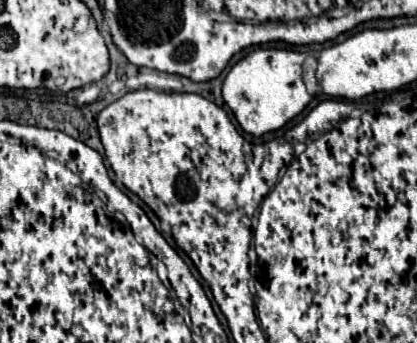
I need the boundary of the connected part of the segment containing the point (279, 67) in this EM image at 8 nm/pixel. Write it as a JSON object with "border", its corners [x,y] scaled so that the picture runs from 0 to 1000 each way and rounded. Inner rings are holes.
{"border":[[[612,143],[554,195],[535,236],[535,289],[588,388],[626,399],[664,382],[736,312],[741,271],[727,242],[727,178],[751,155],[698,143]]]}

